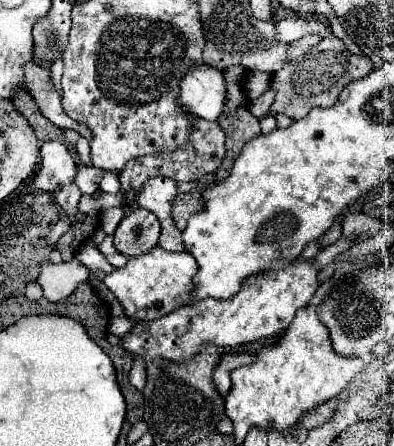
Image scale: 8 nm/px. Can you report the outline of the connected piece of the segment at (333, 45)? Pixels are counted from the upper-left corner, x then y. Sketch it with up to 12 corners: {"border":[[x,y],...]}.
{"border":[[336,36],[272,74],[270,112],[336,104],[372,62]]}

